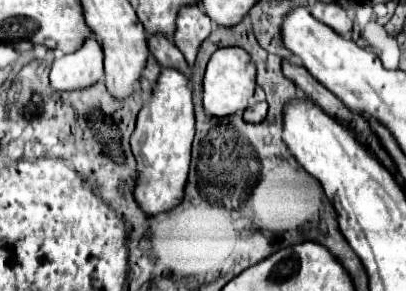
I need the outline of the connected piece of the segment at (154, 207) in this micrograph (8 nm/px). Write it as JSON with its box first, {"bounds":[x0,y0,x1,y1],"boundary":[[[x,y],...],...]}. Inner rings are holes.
{"bounds":[130,67,194,215],"boundary":[[[162,67],[154,89],[150,91],[146,103],[142,105],[142,109],[138,113],[136,131],[132,133],[132,139],[130,139],[132,151],[134,151],[136,161],[138,161],[138,173],[140,173],[138,185],[134,189],[134,197],[146,213],[156,215],[160,211],[172,209],[174,205],[178,205],[182,201],[184,185],[186,185],[186,177],[188,177],[188,165],[190,165],[192,139],[194,139],[194,107],[192,107],[190,81],[182,71],[178,71],[174,67]]]}

